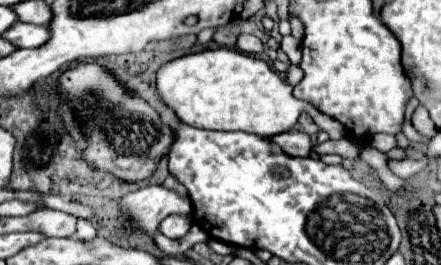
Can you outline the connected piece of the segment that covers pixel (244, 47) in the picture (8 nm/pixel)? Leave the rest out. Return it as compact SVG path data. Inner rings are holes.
M239 35L237 49L249 55L261 55L263 53L263 43L255 35Z

